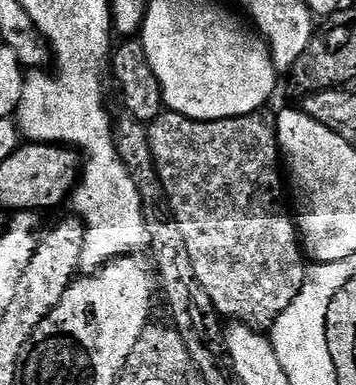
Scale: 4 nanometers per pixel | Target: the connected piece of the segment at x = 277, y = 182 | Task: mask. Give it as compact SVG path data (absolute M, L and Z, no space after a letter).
M169 111L152 122L148 130L149 147L165 188L167 209L172 220L179 225L194 277L208 304L222 318L241 321L237 323L254 331L272 330L279 315L283 315L283 311L291 307L295 295L299 295L307 276L306 258L299 244L294 218L291 213L289 217L281 202L283 173L279 168L279 146L274 126L270 122L268 125L261 115L222 121L191 121Z

